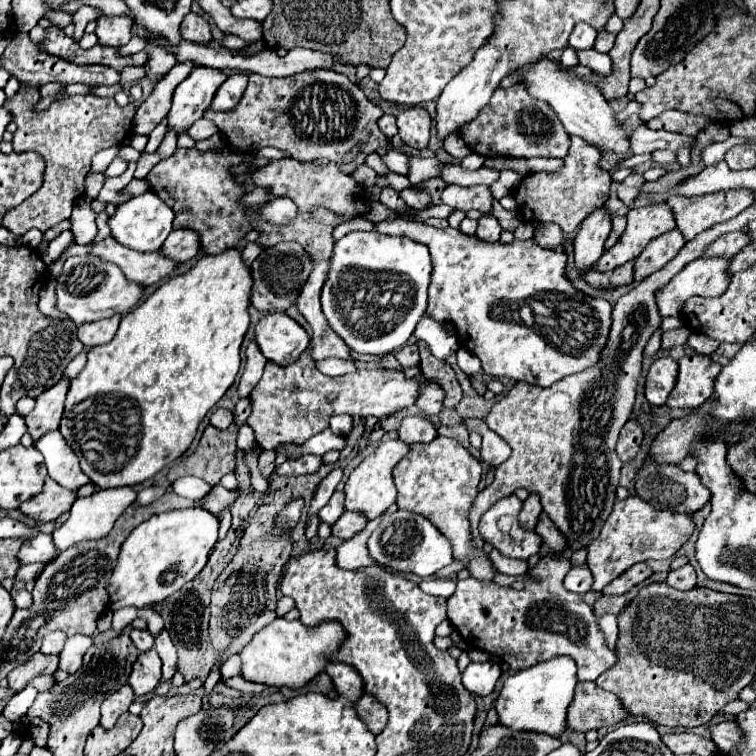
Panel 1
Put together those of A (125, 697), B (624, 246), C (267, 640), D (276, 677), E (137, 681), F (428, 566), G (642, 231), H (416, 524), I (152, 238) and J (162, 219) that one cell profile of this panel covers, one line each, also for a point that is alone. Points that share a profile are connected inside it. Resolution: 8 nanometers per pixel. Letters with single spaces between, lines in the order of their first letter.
A
B G
C D
E
F H
I J

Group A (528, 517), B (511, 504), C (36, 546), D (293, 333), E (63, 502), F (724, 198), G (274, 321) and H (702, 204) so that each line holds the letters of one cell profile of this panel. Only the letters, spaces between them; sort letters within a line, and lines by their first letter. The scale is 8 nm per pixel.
A
B
C
D G
E
F H

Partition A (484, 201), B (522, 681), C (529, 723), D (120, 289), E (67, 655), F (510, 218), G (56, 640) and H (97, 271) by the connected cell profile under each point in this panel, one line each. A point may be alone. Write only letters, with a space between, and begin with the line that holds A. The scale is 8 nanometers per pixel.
A
B C
D H
E
F
G

